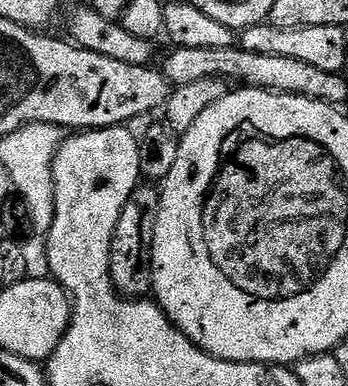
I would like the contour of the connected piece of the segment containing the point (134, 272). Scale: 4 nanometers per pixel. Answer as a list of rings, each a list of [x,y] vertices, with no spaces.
[[[141,184],[126,200],[122,216],[112,233],[110,244],[110,276],[114,288],[129,300],[140,300],[152,294],[152,237],[156,209],[160,206],[160,190],[152,184]]]

